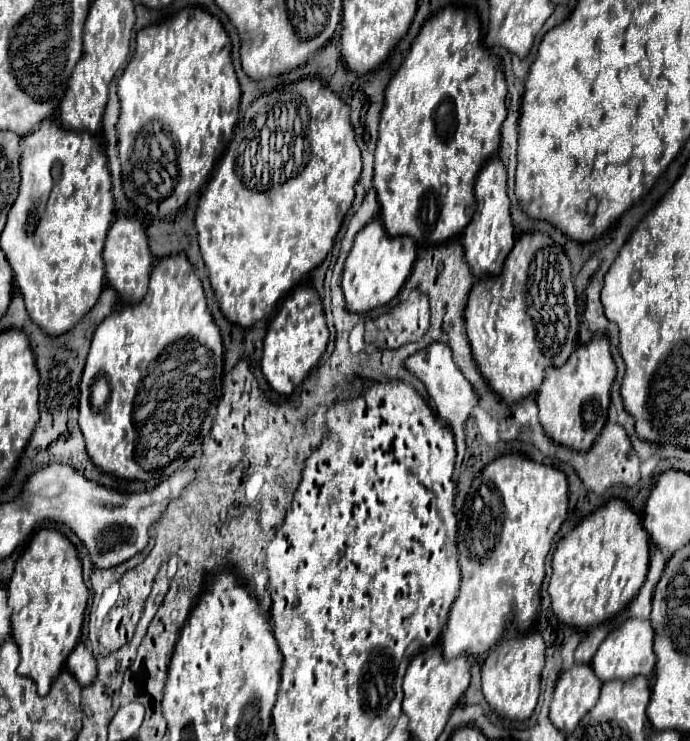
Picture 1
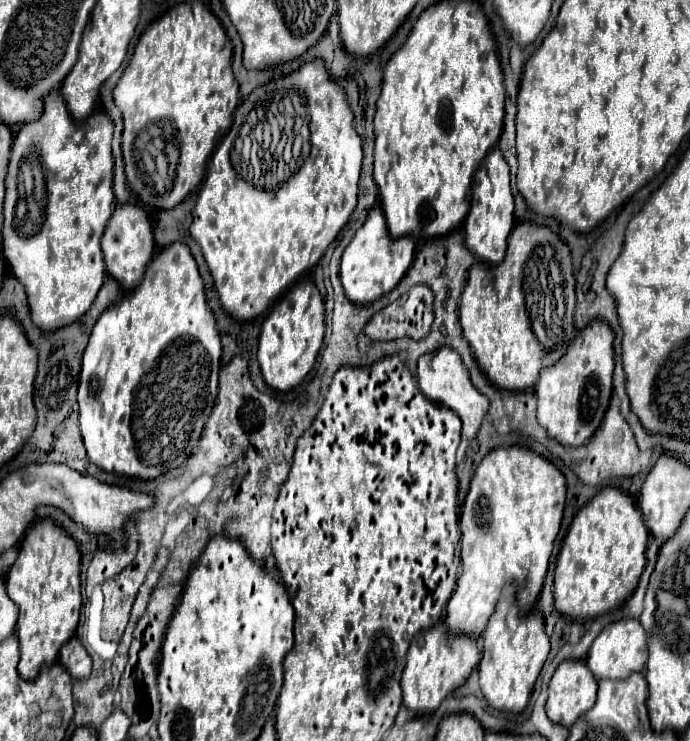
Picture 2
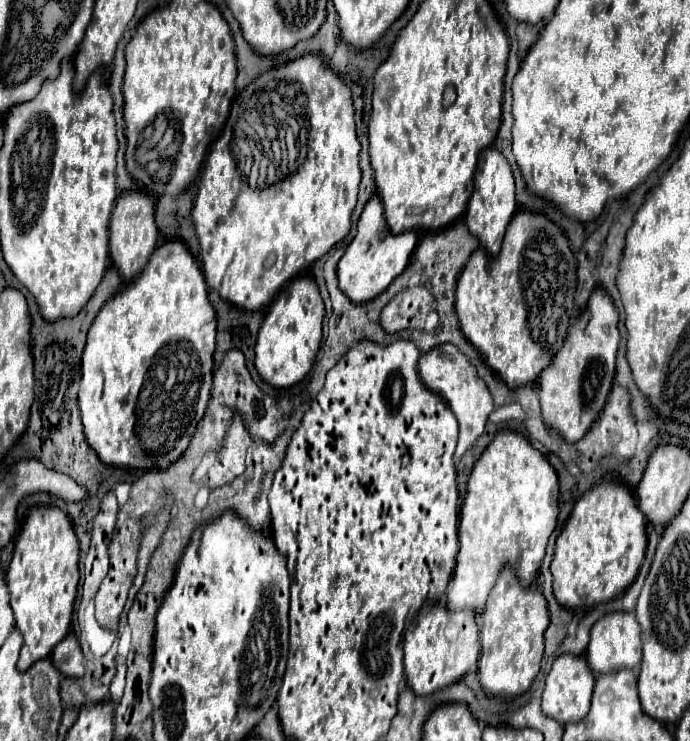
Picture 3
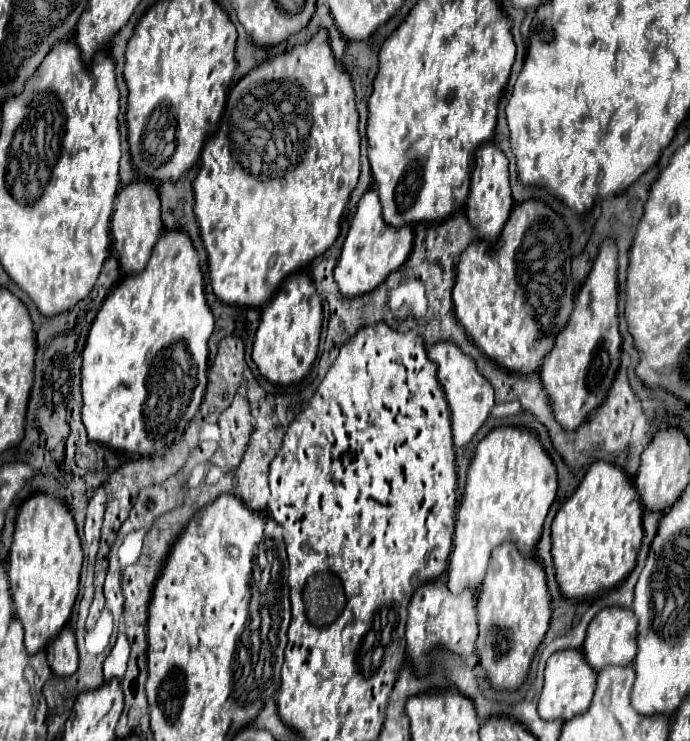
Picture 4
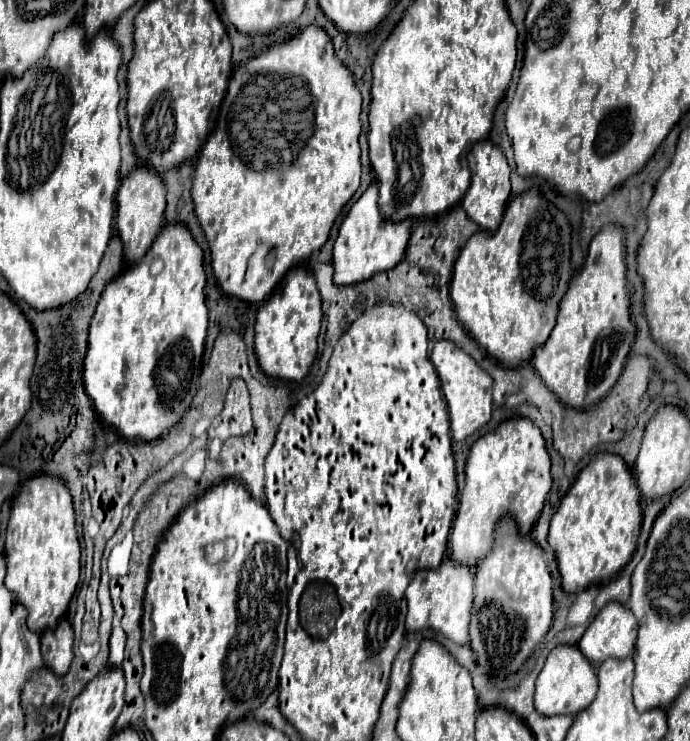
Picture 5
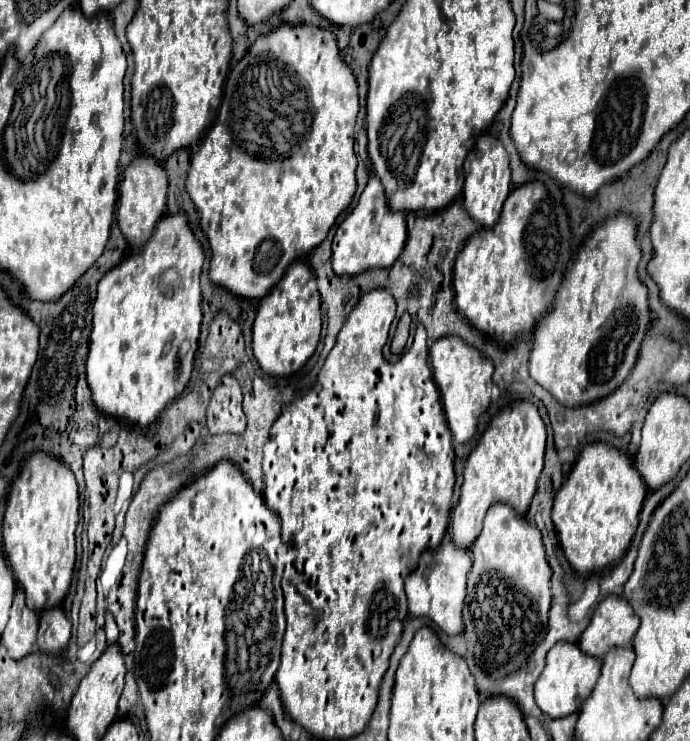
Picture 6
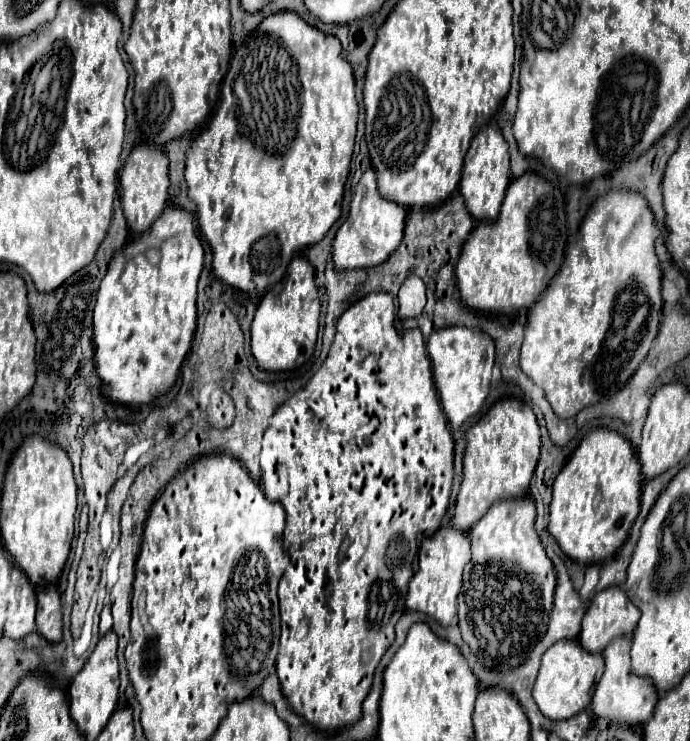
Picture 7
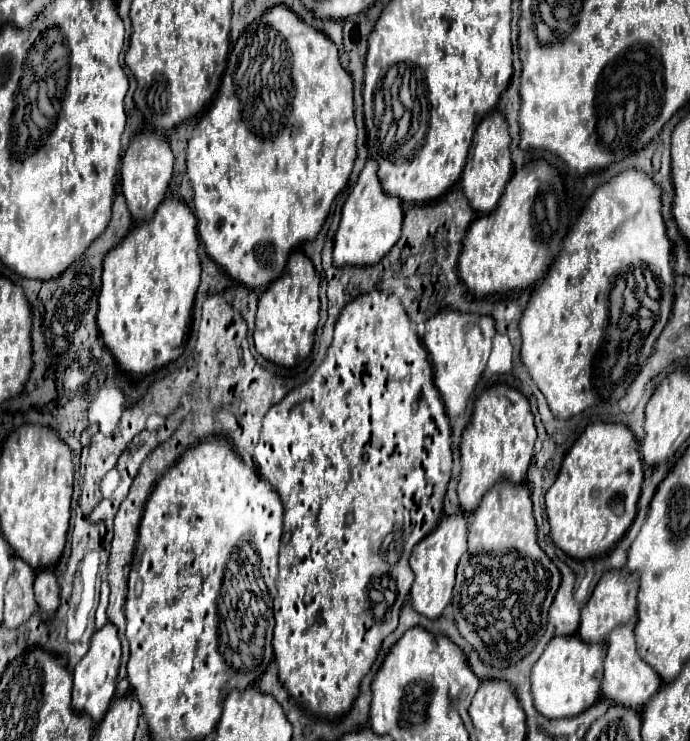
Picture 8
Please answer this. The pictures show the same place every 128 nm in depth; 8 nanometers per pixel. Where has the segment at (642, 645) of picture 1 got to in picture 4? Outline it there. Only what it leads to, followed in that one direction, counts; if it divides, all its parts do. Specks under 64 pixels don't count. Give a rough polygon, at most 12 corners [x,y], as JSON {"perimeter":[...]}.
{"perimeter":[[610,606],[594,616],[582,652],[598,672],[630,666],[636,616]]}

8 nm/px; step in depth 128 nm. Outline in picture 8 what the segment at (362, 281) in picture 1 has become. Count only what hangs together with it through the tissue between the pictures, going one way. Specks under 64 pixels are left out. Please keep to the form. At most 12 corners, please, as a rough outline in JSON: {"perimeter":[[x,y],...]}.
{"perimeter":[[368,160],[342,208],[334,266],[378,264],[400,240],[402,202]]}

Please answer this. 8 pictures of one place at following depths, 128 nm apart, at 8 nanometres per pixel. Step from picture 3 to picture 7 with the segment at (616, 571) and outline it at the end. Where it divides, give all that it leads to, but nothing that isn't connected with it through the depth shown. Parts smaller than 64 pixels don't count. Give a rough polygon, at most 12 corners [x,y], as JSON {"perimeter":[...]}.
{"perimeter":[[592,430],[552,486],[566,556],[614,556],[640,512],[640,466]]}

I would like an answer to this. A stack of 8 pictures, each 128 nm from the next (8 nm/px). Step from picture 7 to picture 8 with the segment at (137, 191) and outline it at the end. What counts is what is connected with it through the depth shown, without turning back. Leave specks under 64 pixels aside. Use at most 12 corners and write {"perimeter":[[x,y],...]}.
{"perimeter":[[158,134],[134,136],[122,156],[122,194],[134,222],[166,196],[172,150]]}

